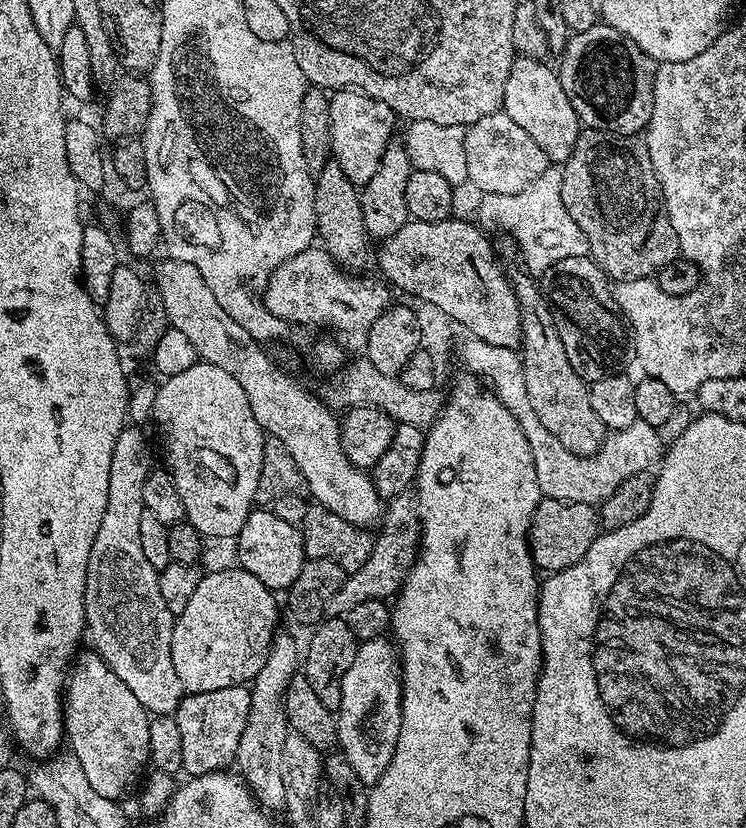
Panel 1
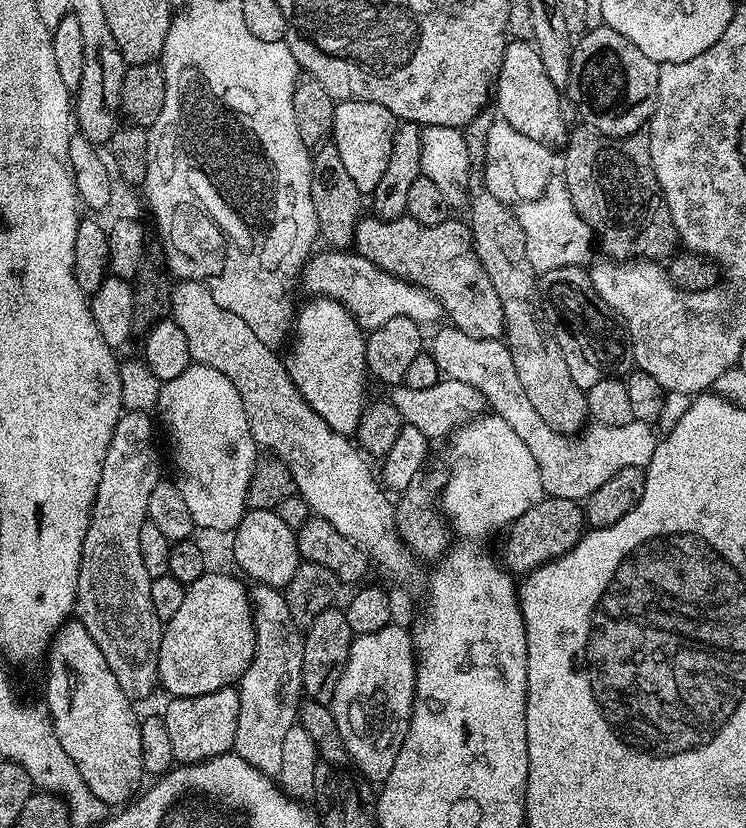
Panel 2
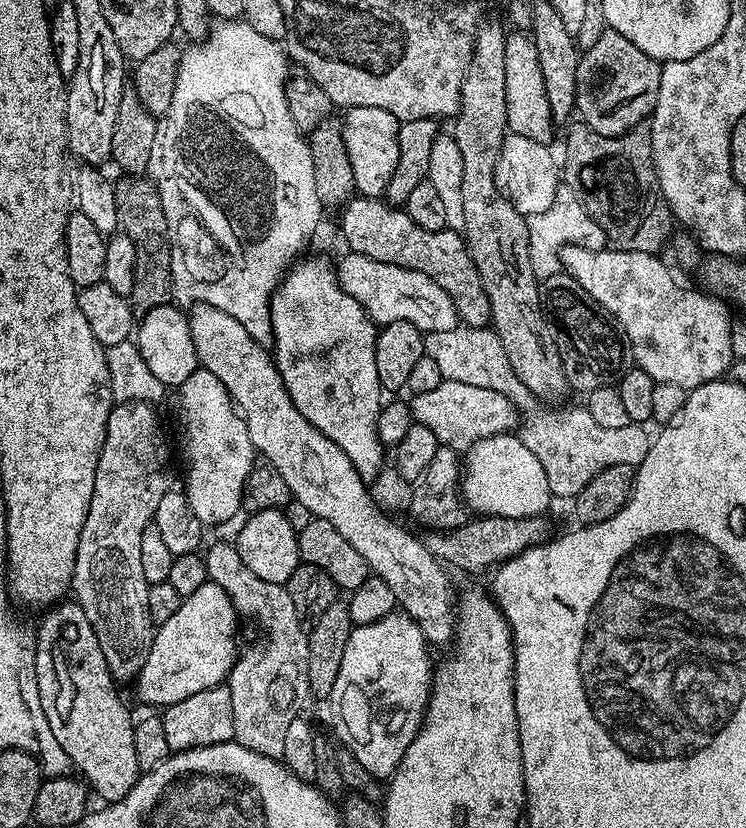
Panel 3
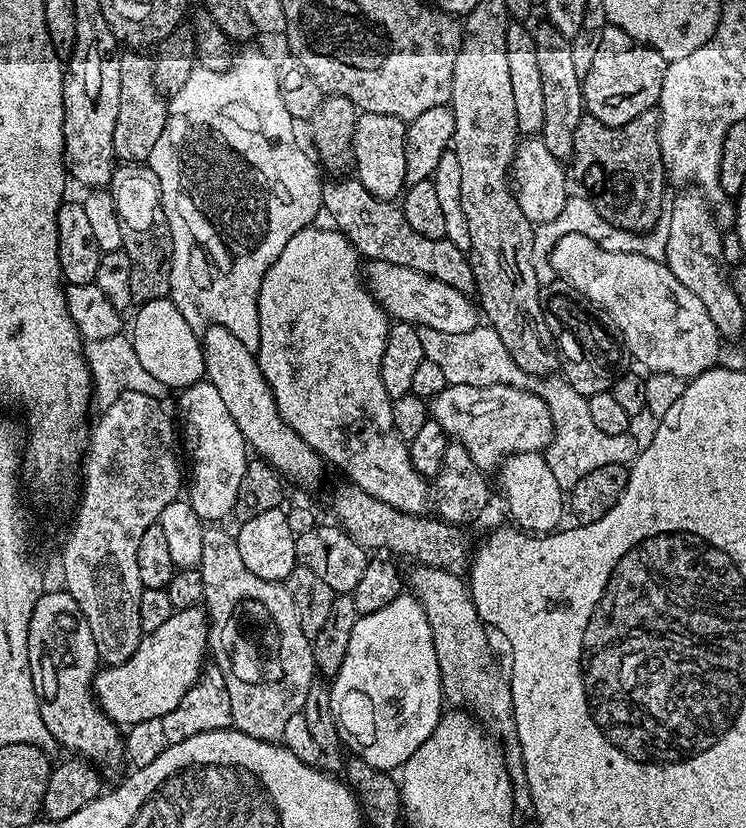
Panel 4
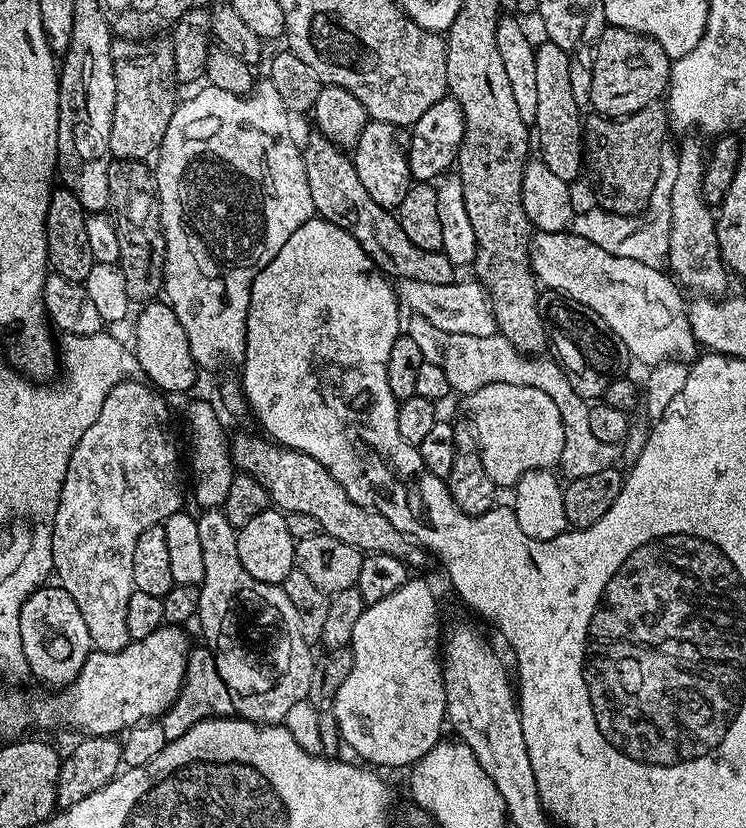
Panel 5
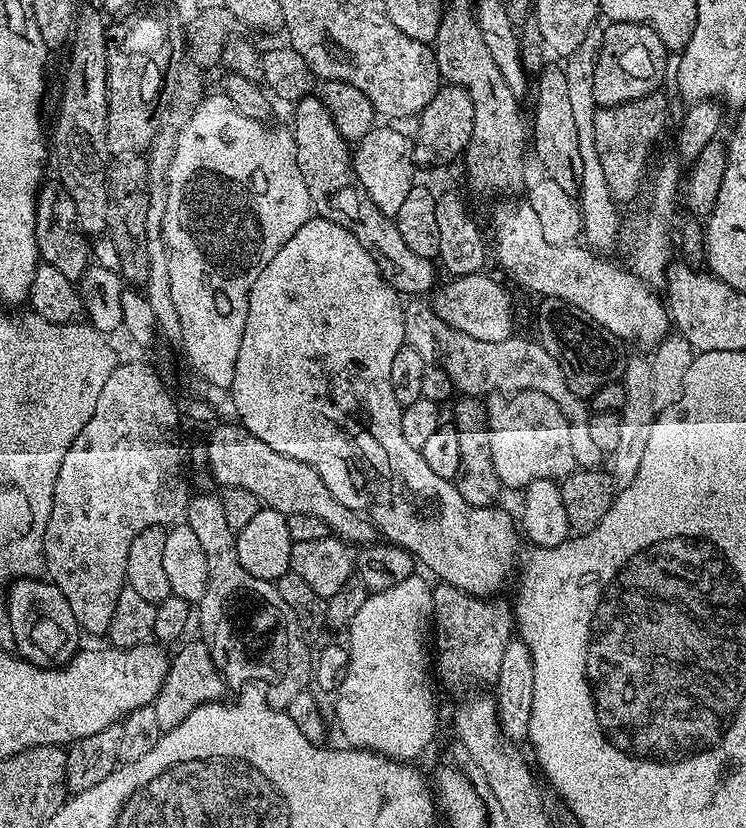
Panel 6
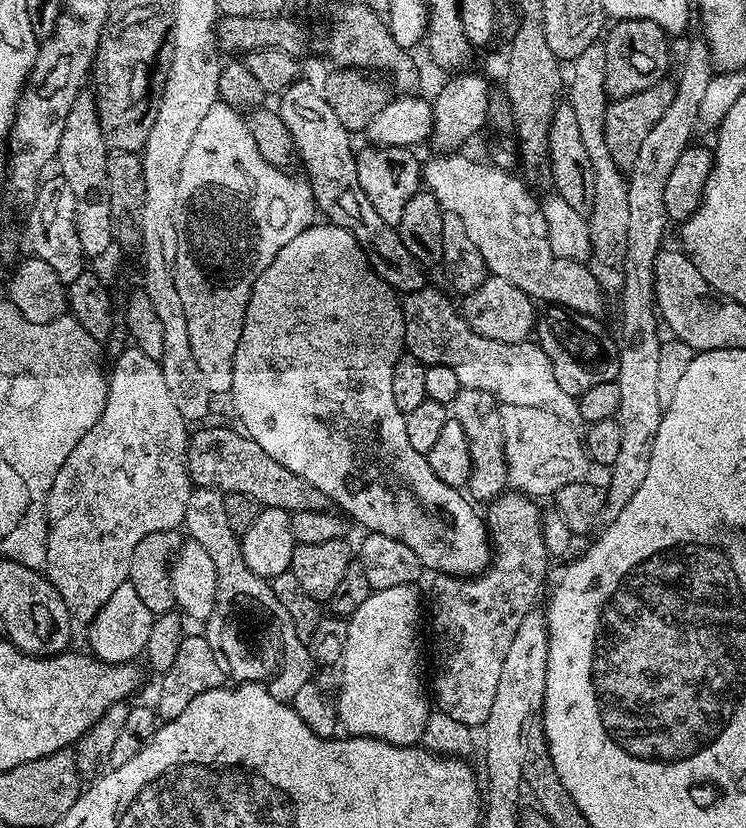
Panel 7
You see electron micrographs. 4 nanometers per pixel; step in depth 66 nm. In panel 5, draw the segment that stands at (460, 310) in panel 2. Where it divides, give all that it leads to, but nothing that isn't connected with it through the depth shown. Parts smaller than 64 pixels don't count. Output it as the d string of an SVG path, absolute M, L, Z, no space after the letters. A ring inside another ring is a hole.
M312 134L308 141L303 141L302 155L306 166L306 182L310 182L310 198L314 198L316 207L315 215L350 233L381 272L392 278L418 282L453 283L454 265L446 258L446 254L422 250L414 246L410 238L406 238L406 230L402 230L395 215L389 209L378 206L378 202L366 194L366 186L362 186L358 179L352 156L345 149L334 146L334 142L324 136Z

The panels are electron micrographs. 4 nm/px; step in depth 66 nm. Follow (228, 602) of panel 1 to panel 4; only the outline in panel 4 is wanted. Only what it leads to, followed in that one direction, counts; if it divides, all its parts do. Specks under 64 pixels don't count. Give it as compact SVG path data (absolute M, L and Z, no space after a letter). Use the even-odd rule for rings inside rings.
M203 607L174 611L166 622L153 632L140 637L138 650L126 662L104 666L94 681L96 703L116 724L131 726L146 722L146 718L160 718L170 714L182 694L200 679L209 655L208 613Z

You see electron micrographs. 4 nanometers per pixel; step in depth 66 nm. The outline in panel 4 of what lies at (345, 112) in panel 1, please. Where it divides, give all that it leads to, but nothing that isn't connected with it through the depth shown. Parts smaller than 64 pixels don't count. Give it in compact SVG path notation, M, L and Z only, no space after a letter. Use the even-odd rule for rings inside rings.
M360 112L354 126L354 176L376 200L392 202L405 191L407 129L405 121L390 114Z

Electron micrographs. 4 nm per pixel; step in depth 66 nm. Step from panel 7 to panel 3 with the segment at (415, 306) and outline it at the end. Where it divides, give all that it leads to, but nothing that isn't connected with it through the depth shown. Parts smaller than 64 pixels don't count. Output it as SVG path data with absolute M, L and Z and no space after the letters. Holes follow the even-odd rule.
M458 326L454 330L427 333L424 350L434 358L444 379L466 382L469 386L486 386L486 390L498 390L498 394L510 398L522 421L518 428L520 441L538 462L542 462L553 497L575 498L594 474L602 474L602 470L615 464L639 466L646 458L650 432L648 436L649 429L643 424L630 423L622 426L622 430L606 430L606 426L598 426L598 422L590 418L584 406L568 408L565 412L548 412L549 405L522 386L522 378L514 374L514 366L510 366L510 358L506 358L506 350L502 350L502 342L491 327Z

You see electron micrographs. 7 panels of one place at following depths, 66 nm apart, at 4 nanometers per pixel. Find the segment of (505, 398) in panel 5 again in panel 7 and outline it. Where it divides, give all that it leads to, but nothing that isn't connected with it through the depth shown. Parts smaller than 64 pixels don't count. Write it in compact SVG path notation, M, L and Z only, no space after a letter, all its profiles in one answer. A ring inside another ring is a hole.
M531 402L504 404L500 410L502 438L506 450L508 483L526 496L551 497L570 482L588 480L590 453L585 441L559 416L559 411Z

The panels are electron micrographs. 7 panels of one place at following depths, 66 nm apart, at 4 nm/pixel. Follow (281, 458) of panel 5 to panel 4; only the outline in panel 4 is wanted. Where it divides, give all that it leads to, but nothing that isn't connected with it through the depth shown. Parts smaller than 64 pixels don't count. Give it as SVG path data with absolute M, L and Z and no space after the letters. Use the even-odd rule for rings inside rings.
M343 482L334 492L332 496L332 510L336 517L335 521L339 524L348 536L354 538L359 545L365 550L373 550L372 548L387 547L390 551L416 559L417 565L426 568L437 568L438 570L446 570L450 574L463 577L470 568L470 548L468 552L468 536L463 527L459 524L448 524L445 520L439 518L431 518L427 520L427 515L402 512L396 507L390 506L388 503L382 502L380 499L374 499L372 495L366 494L364 490L351 482Z

